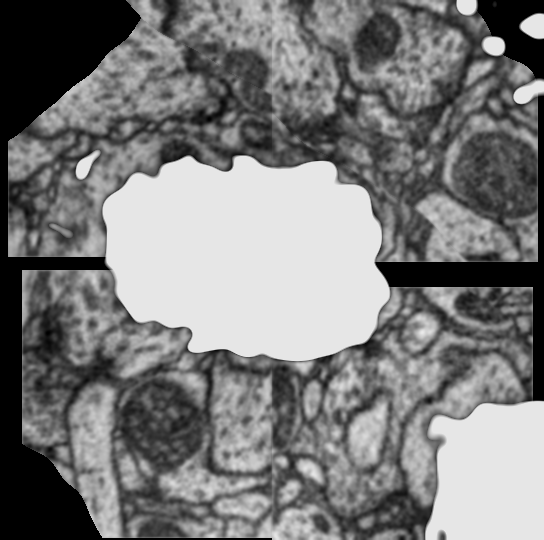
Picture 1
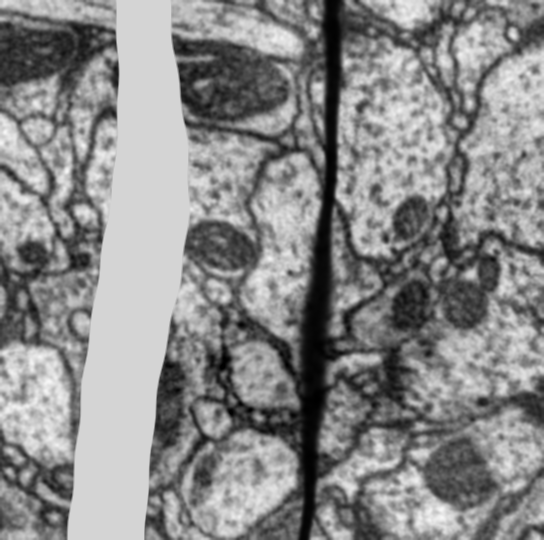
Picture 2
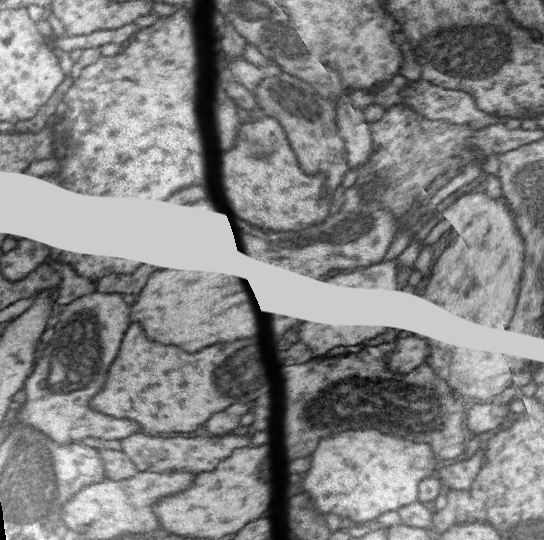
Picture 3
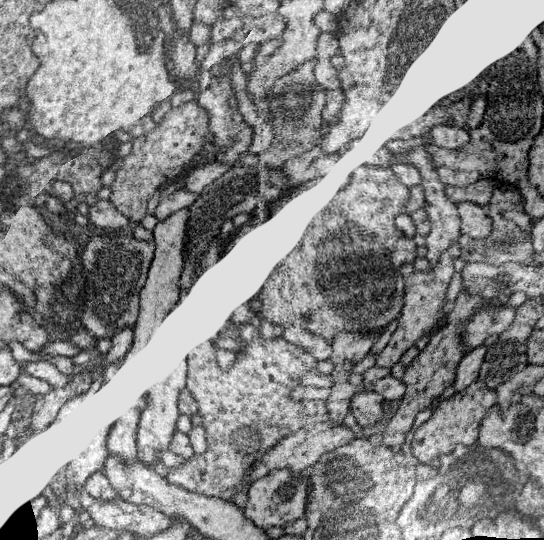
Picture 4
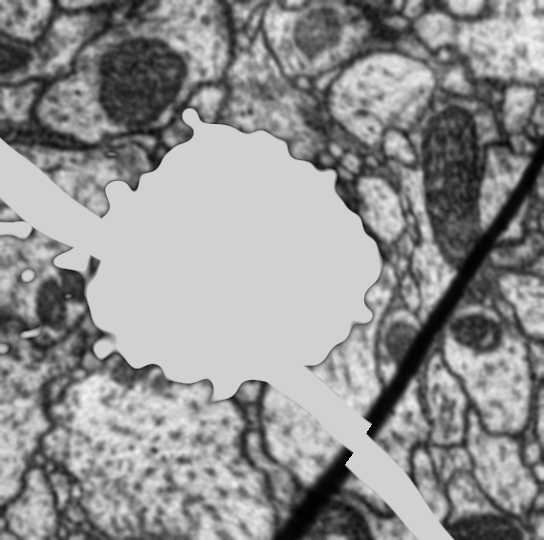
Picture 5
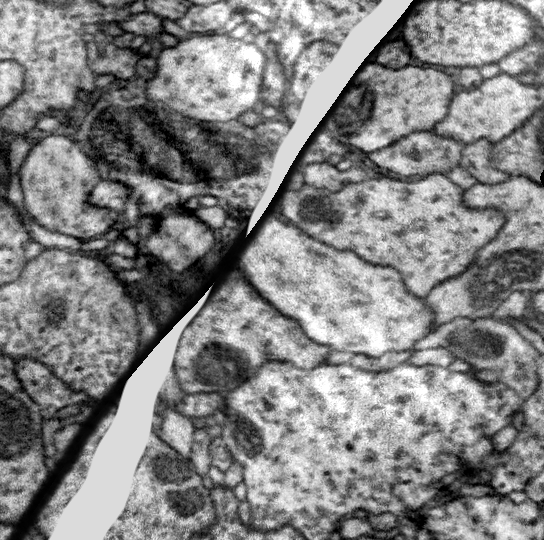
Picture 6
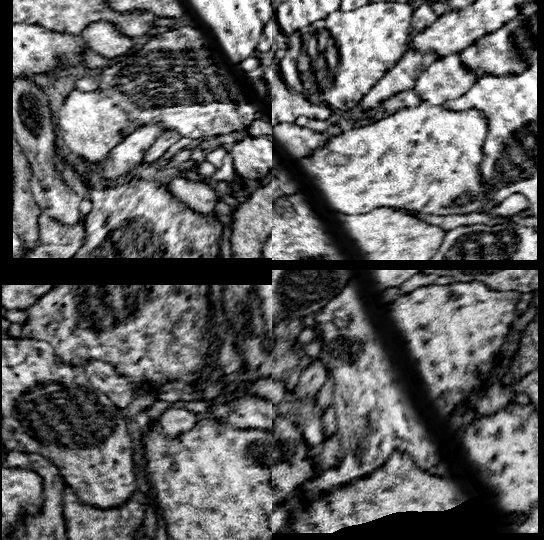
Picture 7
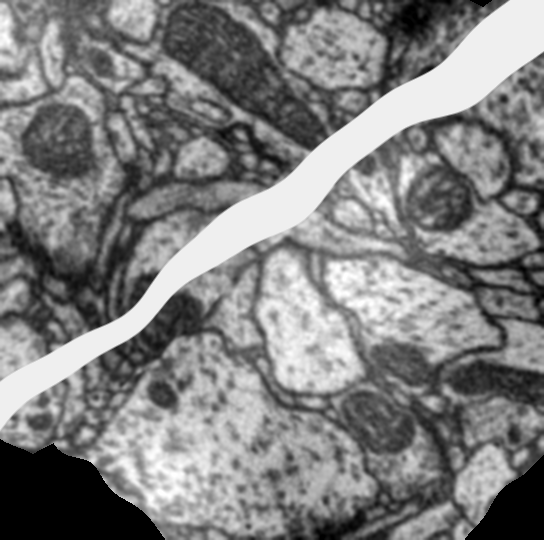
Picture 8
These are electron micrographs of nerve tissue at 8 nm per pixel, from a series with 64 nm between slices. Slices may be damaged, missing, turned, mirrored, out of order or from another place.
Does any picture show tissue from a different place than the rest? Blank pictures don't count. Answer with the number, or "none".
4

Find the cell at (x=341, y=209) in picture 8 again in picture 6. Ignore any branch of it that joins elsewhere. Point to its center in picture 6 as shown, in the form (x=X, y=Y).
(x=318, y=176)

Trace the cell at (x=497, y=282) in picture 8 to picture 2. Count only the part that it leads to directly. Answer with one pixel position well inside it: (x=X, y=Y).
(x=58, y=154)

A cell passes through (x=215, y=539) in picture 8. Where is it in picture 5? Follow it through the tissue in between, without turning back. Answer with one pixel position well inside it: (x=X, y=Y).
(x=73, y=511)

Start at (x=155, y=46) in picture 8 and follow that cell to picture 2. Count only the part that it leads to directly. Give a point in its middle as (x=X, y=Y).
(x=182, y=371)

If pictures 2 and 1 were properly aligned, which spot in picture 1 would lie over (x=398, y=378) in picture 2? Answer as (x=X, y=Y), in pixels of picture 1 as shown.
(x=306, y=114)

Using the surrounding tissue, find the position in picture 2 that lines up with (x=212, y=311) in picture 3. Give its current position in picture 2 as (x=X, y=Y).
(x=284, y=218)

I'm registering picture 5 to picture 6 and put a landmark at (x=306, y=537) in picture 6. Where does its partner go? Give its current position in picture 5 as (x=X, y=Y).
(x=39, y=444)

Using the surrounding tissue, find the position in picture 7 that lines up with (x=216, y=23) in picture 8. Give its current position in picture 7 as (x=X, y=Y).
(x=167, y=64)

